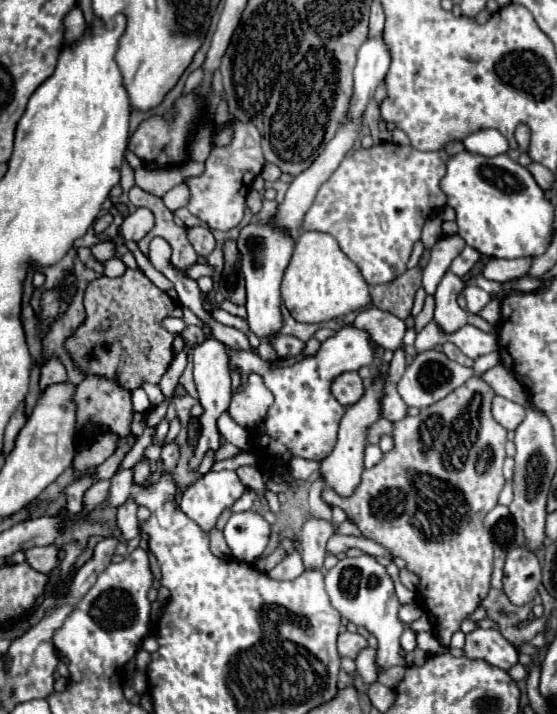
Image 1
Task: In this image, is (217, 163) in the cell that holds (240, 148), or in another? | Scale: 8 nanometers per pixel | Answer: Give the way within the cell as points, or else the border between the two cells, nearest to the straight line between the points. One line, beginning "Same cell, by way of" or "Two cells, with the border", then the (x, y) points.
Same cell, by way of (230, 161)

